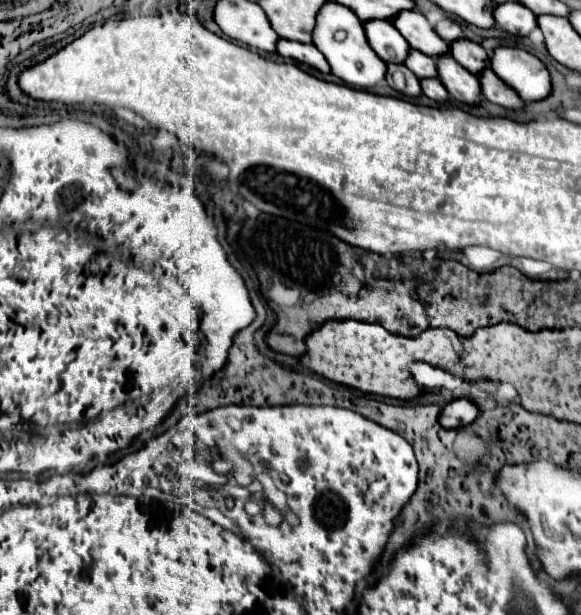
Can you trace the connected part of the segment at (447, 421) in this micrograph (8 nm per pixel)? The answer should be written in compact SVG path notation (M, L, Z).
M459 398L449 402L443 412L441 412L441 424L445 428L461 428L461 426L469 426L475 422L475 418L479 416L479 406L473 400L467 398Z

